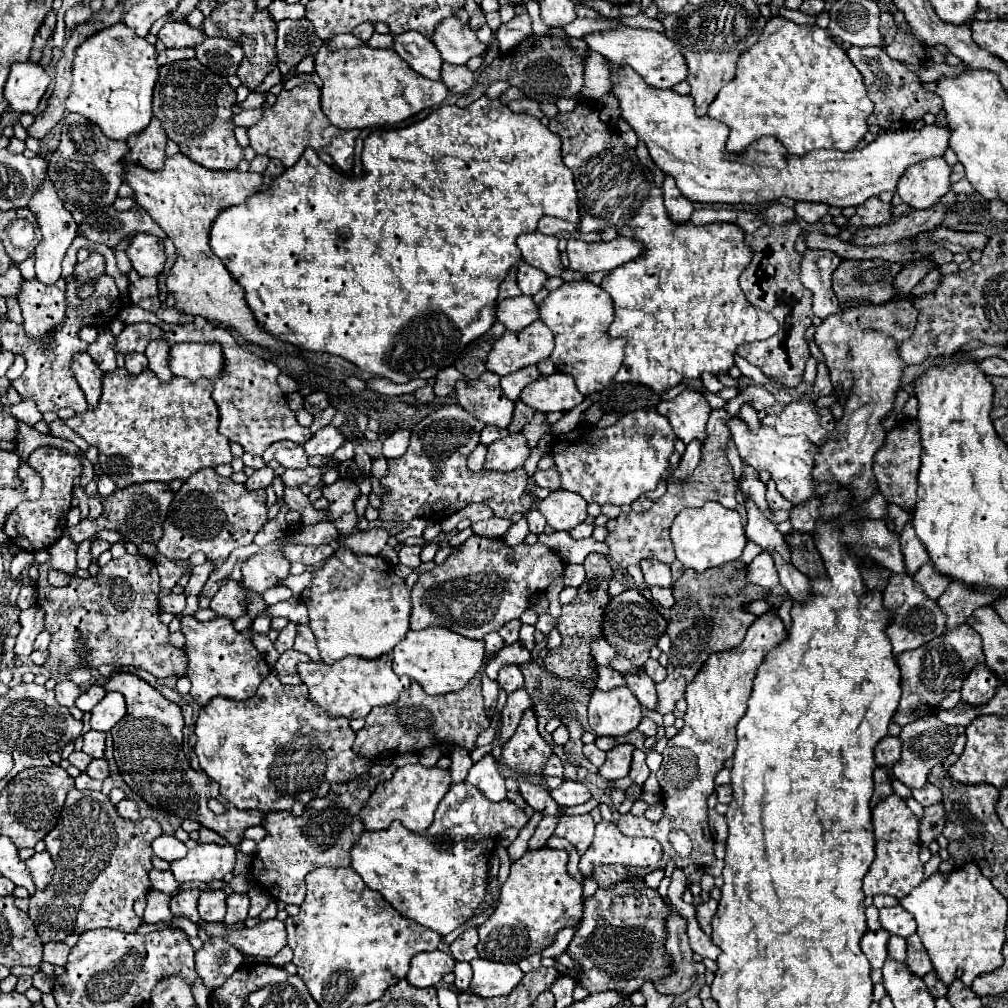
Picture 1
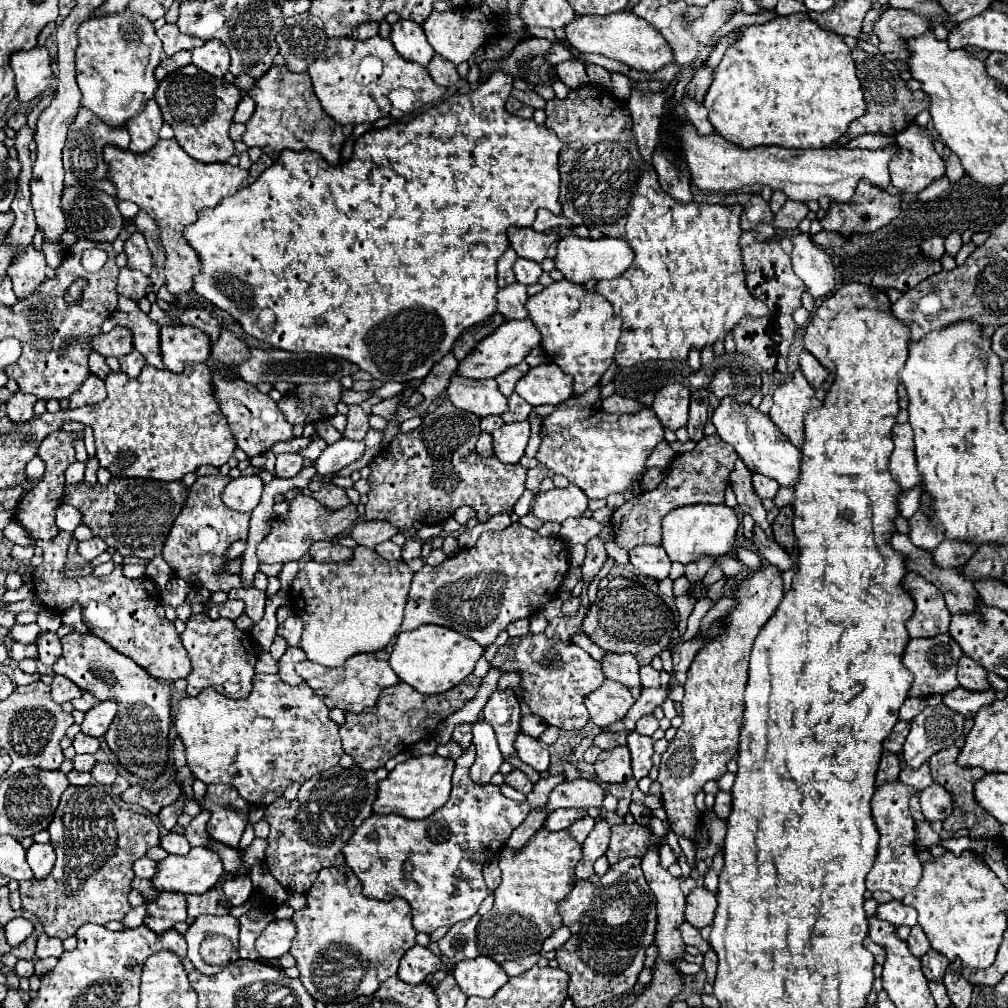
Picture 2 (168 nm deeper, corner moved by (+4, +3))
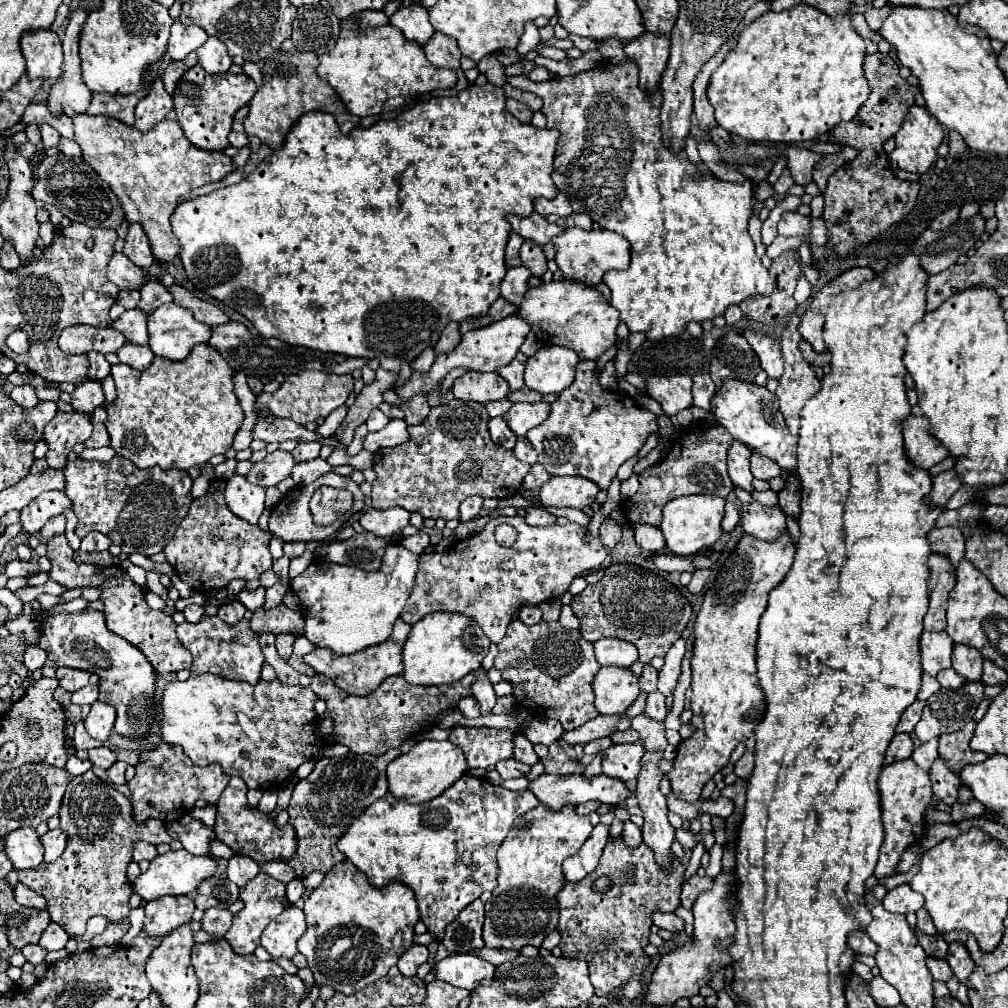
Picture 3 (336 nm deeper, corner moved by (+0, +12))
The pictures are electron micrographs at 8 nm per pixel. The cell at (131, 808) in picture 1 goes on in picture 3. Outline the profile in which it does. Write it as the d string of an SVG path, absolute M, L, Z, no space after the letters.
M159 744L155 750L145 752L141 758L141 764L137 766L137 774L131 782L127 782L131 790L131 802L135 810L135 818L147 820L147 818L161 818L163 822L179 820L183 814L187 814L199 798L205 802L217 802L221 796L221 790L227 786L229 776L223 776L223 772L217 766L217 780L215 780L215 768L195 766L183 750L175 744Z

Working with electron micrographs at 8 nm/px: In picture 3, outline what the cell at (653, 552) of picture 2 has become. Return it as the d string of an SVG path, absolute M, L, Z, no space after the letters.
M639 524L633 528L637 532L637 546L643 550L643 552L649 552L649 554L663 554L665 552L665 542L663 542L663 534L659 528L655 526L647 526L647 524Z

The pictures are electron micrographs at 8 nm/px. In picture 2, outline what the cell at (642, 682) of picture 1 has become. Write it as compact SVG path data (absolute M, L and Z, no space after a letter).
M605 653L601 659L601 671L607 679L619 681L625 687L641 687L639 683L639 663L627 653Z

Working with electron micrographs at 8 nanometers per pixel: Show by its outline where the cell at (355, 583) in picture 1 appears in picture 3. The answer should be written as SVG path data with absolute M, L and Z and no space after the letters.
M387 544L381 568L375 572L327 562L309 564L303 574L291 580L291 590L299 596L305 616L303 636L317 648L329 648L341 656L355 654L387 640L411 594L417 562L419 554L405 550L401 544Z

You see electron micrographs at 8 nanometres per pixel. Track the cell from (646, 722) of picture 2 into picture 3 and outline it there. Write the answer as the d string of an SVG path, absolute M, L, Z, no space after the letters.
M655 690L647 696L647 706L645 706L645 716L651 718L651 720L657 720L657 722L663 722L665 716L667 716L667 710L665 710L665 696Z

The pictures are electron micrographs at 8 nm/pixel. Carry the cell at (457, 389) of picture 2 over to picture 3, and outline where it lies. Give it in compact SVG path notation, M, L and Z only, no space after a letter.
M467 372L453 382L453 394L459 400L475 400L485 404L507 398L509 384L497 372Z

